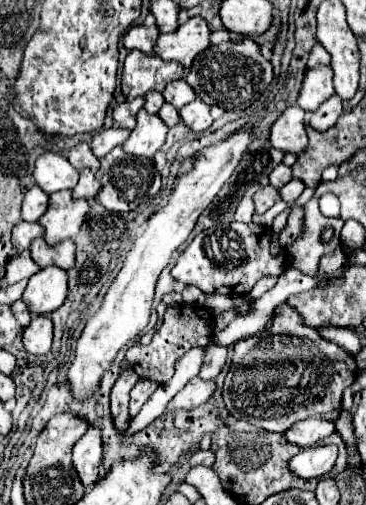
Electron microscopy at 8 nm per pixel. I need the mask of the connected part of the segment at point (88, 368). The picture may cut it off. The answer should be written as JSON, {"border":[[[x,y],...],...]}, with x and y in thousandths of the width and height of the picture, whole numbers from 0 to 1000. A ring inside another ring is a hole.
{"border":[[[661,255],[639,267],[628,267],[623,275],[552,295],[536,311],[525,339],[508,343],[503,350],[492,350],[492,358],[481,362],[454,410],[426,418],[404,434],[393,461],[366,477],[328,541],[317,545],[295,580],[284,584],[279,608],[235,640],[224,663],[213,667],[208,707],[186,735],[186,754],[197,758],[197,778],[213,790],[235,790],[240,782],[251,782],[268,770],[268,758],[284,743],[279,719],[306,719],[317,699],[328,695],[328,687],[355,679],[404,644],[432,545],[464,521],[470,501],[514,473],[546,422],[579,402],[590,382],[628,354],[639,327],[650,327],[650,315],[661,315],[678,287],[683,287],[683,263]],[[486,453],[492,453],[492,465],[486,465]]]}

